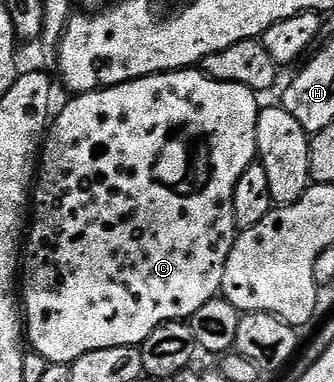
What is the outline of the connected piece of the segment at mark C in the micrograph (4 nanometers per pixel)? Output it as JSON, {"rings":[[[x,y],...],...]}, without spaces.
{"rings":[[[182,70],[180,72],[160,72],[157,76],[144,76],[119,86],[100,88],[97,92],[82,92],[74,95],[61,108],[61,113],[52,117],[39,152],[39,175],[35,180],[35,187],[31,192],[31,223],[27,228],[27,239],[23,244],[23,320],[27,325],[27,340],[30,340],[32,351],[43,354],[51,364],[73,364],[83,354],[91,354],[91,350],[103,350],[111,346],[140,346],[153,330],[173,321],[188,321],[190,316],[199,310],[199,306],[207,306],[220,293],[221,283],[225,277],[227,258],[233,249],[233,242],[239,235],[239,229],[233,217],[233,191],[235,182],[239,182],[239,174],[247,170],[249,164],[258,159],[257,154],[257,113],[259,111],[258,93],[251,91],[247,86],[219,82],[206,76],[200,70]]]}

